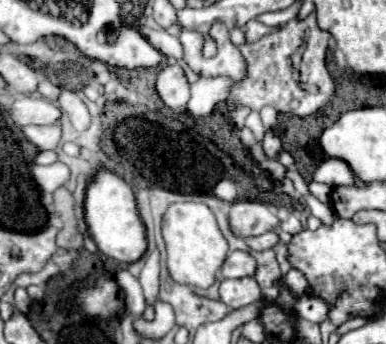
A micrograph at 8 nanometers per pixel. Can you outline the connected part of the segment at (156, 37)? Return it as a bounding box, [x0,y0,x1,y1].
[139,25,183,59]

